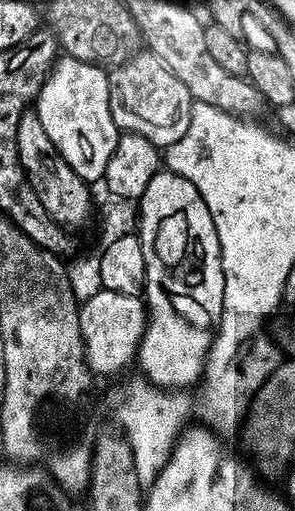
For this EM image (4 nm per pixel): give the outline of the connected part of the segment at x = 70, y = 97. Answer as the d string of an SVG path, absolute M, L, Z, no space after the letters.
M62 54L45 76L45 84L35 100L35 110L39 121L43 121L47 137L51 137L51 145L59 149L63 161L90 185L103 180L119 138L115 117L111 117L106 68Z

